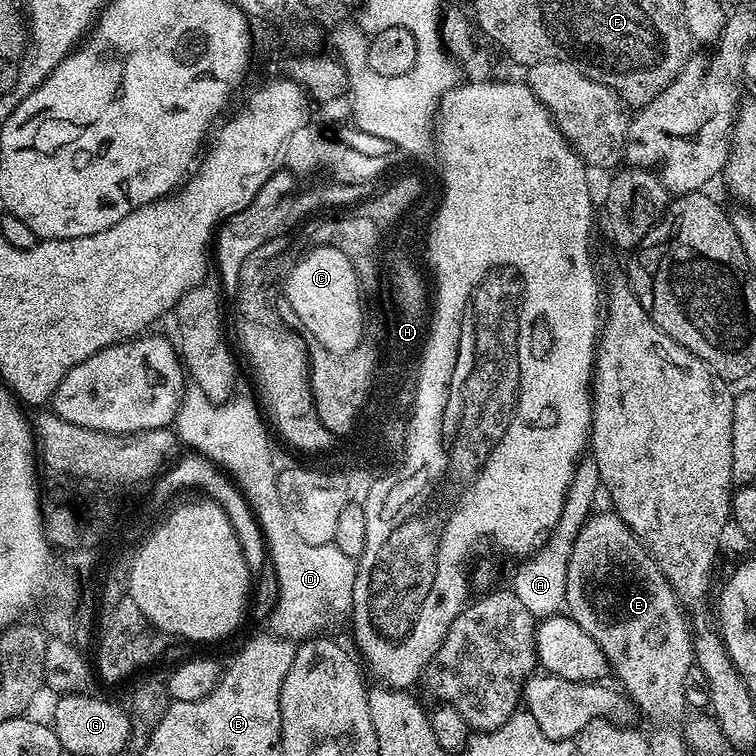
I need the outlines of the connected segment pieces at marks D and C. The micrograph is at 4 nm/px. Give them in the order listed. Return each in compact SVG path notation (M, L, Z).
M192 390L184 397L180 405L180 415L176 417L174 424L178 429L178 440L181 445L189 444L193 453L205 456L207 460L213 460L219 468L223 468L233 480L236 486L246 498L246 502L252 508L260 529L264 531L264 543L270 563L278 574L278 606L270 617L271 631L277 636L283 636L285 640L303 642L315 637L332 618L340 620L352 611L352 599L354 598L354 582L356 581L357 561L347 556L335 542L322 546L310 546L292 528L290 518L282 506L282 498L278 494L278 467L272 461L272 448L268 445L269 429L260 425L260 416L256 413L255 399L239 400L221 406L213 402L199 391Z
M313 247L298 264L292 268L288 276L287 300L301 319L302 329L312 340L324 340L324 345L340 353L340 348L352 348L356 345L356 336L360 336L360 312L356 312L356 280L352 280L352 268L348 268L348 260L340 256L340 250L327 247Z

